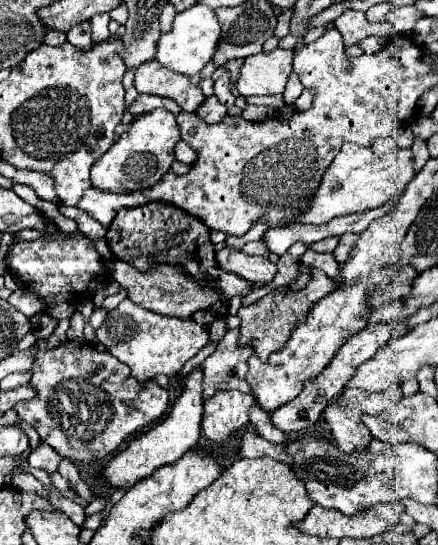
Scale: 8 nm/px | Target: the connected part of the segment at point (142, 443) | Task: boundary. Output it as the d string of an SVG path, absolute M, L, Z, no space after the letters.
M194 368L186 380L184 380L184 390L180 398L172 404L168 418L158 422L154 428L148 432L136 436L130 440L126 450L120 450L110 458L110 462L102 468L98 478L110 486L110 488L126 488L130 490L136 486L140 480L148 478L154 470L162 468L162 464L174 464L184 456L186 450L192 450L198 444L200 438L200 422L202 422L202 368Z

